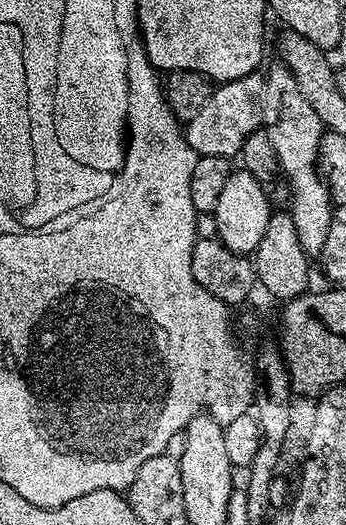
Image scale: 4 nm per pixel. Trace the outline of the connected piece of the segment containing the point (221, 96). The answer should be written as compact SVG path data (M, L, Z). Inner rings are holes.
M257 72L247 74L233 82L219 83L213 89L210 100L200 109L198 116L186 124L184 139L197 156L222 156L235 159L235 154L244 146L244 141L262 126L262 88L264 75Z

